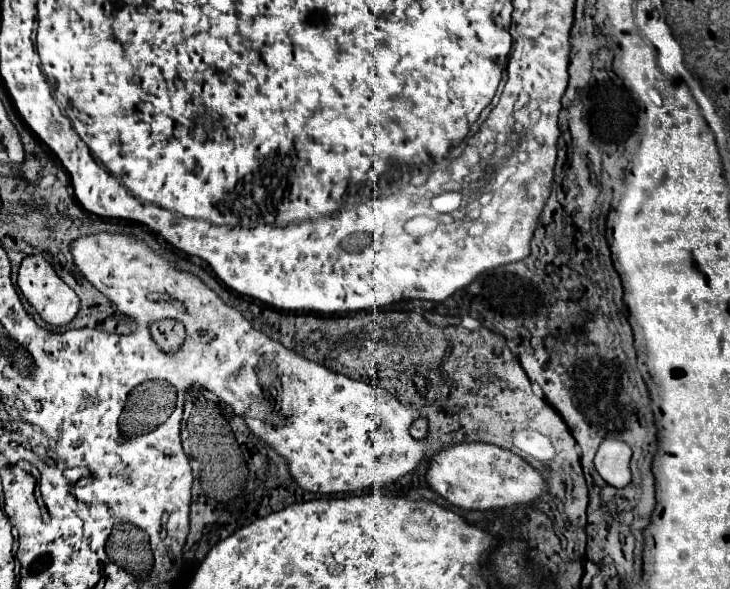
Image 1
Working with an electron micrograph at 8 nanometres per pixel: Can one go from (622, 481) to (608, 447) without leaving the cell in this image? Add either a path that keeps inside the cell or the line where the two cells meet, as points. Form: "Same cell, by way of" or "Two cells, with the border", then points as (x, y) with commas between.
Same cell, by way of (611, 464)

